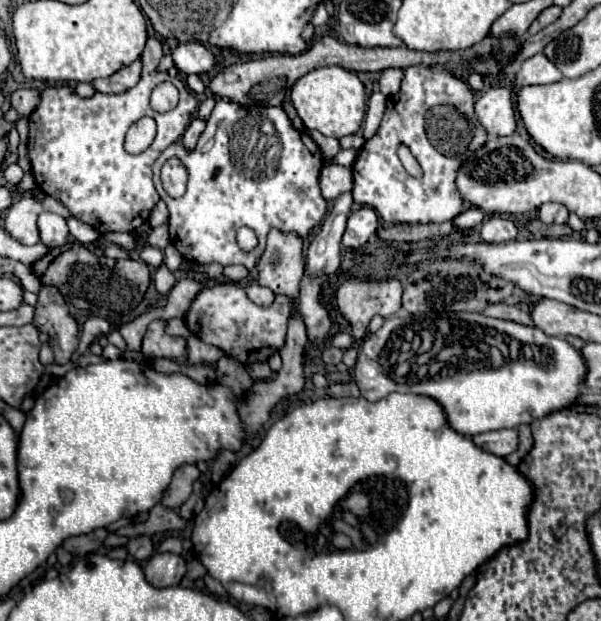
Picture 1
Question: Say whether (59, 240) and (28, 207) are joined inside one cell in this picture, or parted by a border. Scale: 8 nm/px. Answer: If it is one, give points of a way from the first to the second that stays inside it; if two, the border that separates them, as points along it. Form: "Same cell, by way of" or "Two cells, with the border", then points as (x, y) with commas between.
Two cells, with the border (41, 242), (37, 222), (39, 216), (43, 212), (49, 211), (50, 213), (57, 213), (57, 215), (61, 215), (61, 217), (64, 217), (67, 221)

